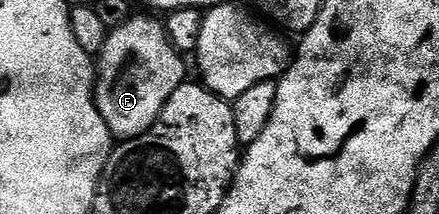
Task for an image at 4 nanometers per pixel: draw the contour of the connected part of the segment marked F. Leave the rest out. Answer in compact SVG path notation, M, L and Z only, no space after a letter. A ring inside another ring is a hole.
M132 16L121 28L110 31L105 40L105 48L97 55L97 73L95 76L95 103L116 139L139 138L161 116L169 96L177 92L177 88L188 77L184 55L176 50L169 40L167 27L155 18L139 18Z

